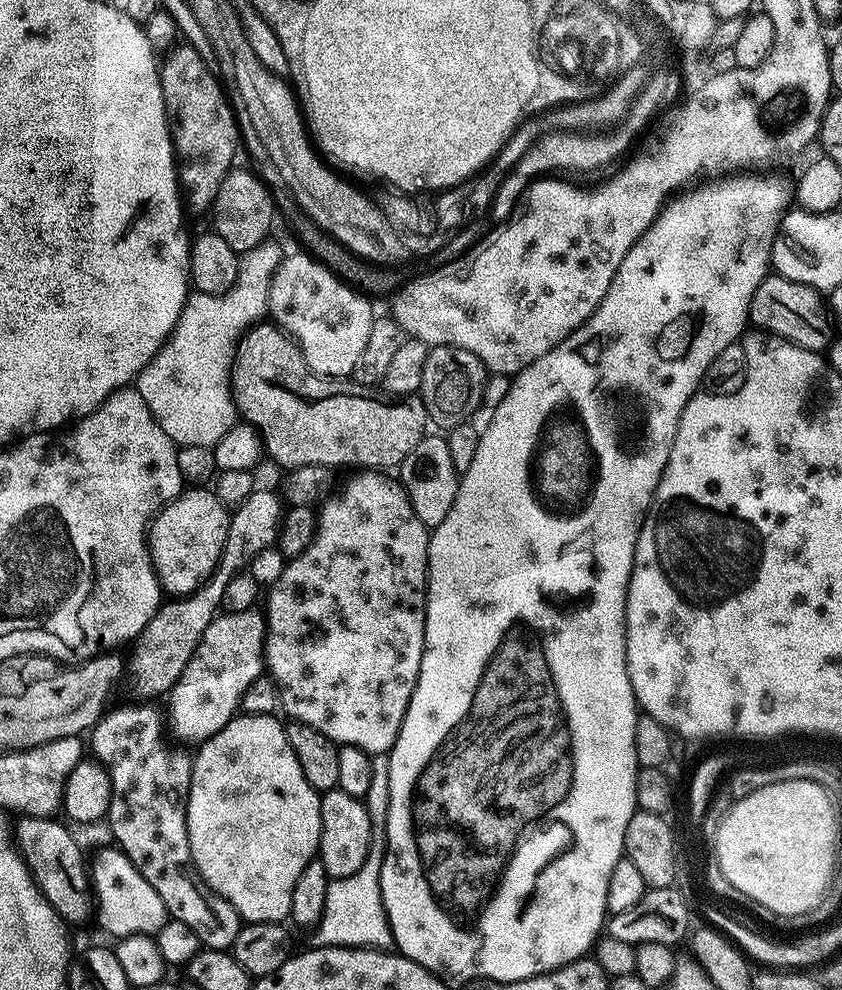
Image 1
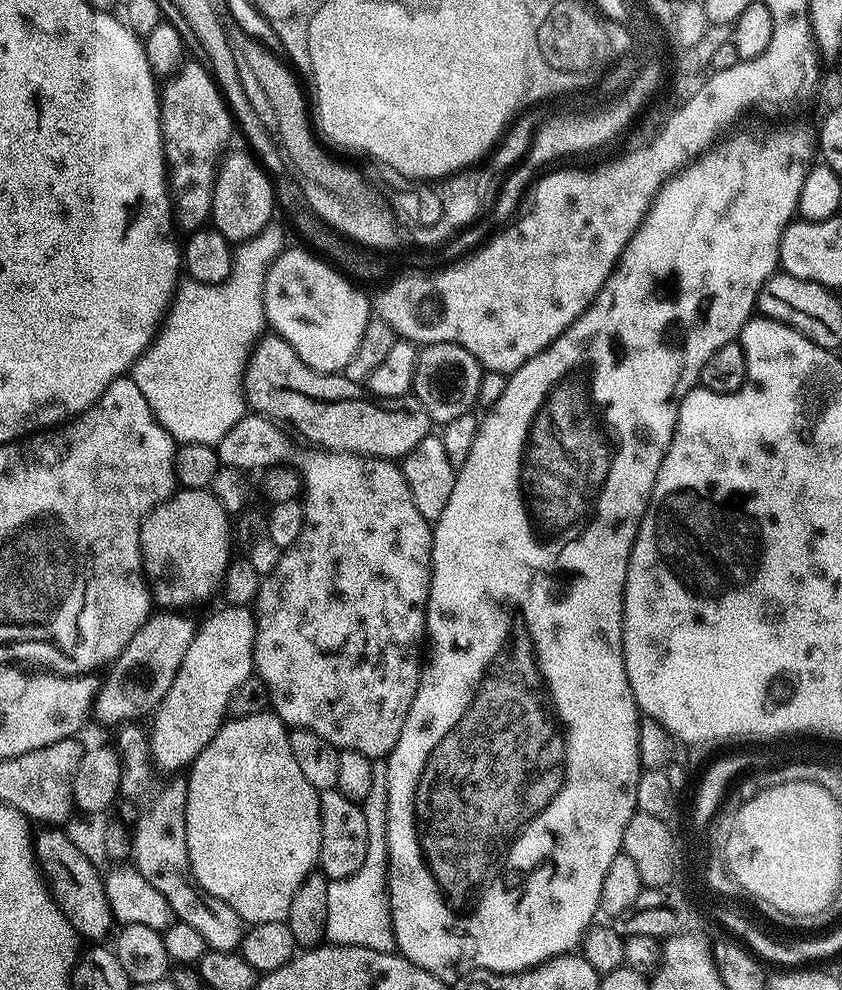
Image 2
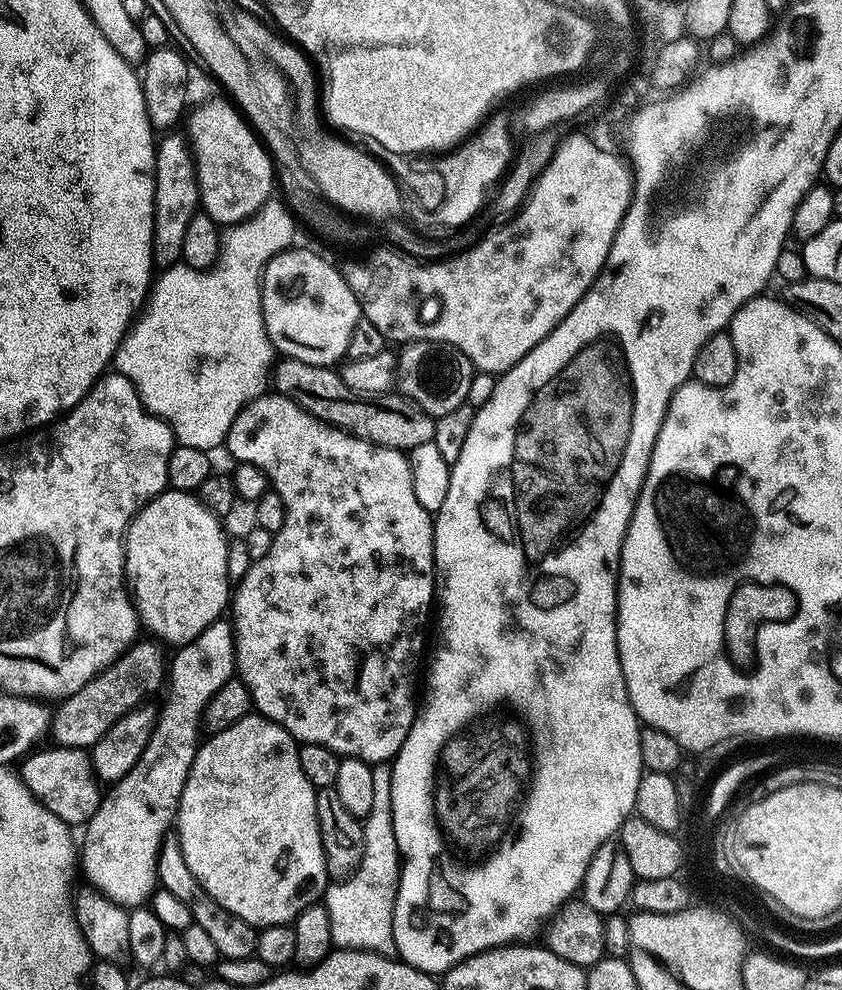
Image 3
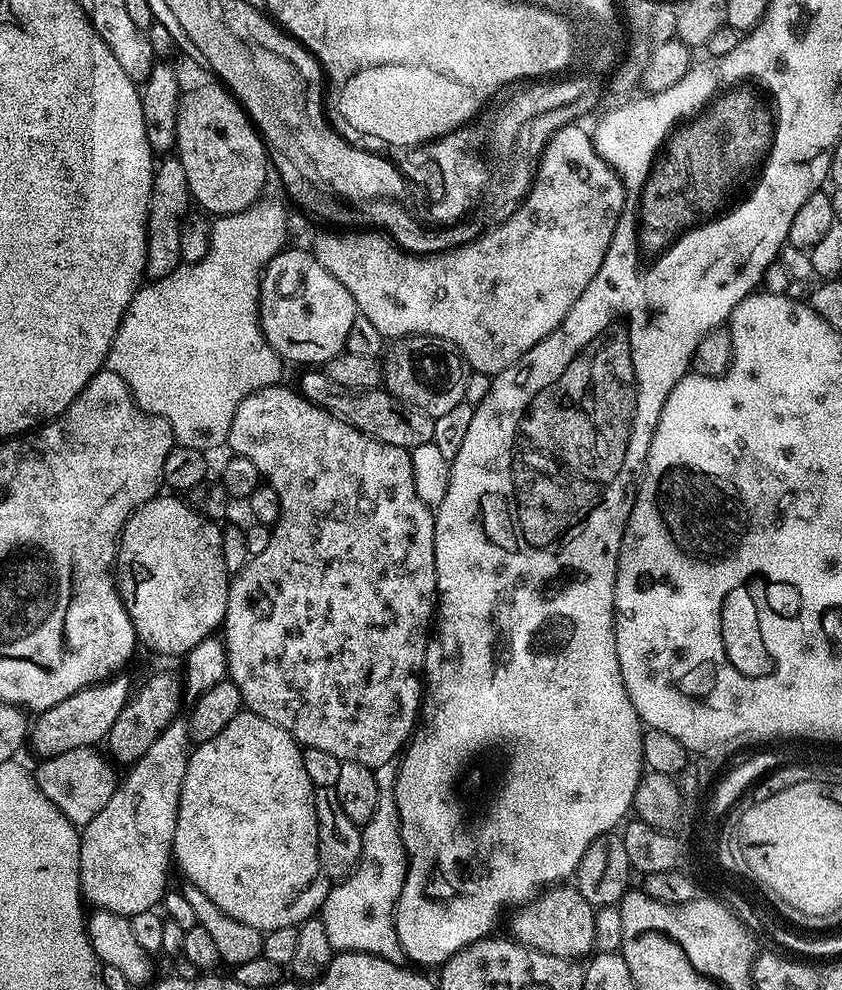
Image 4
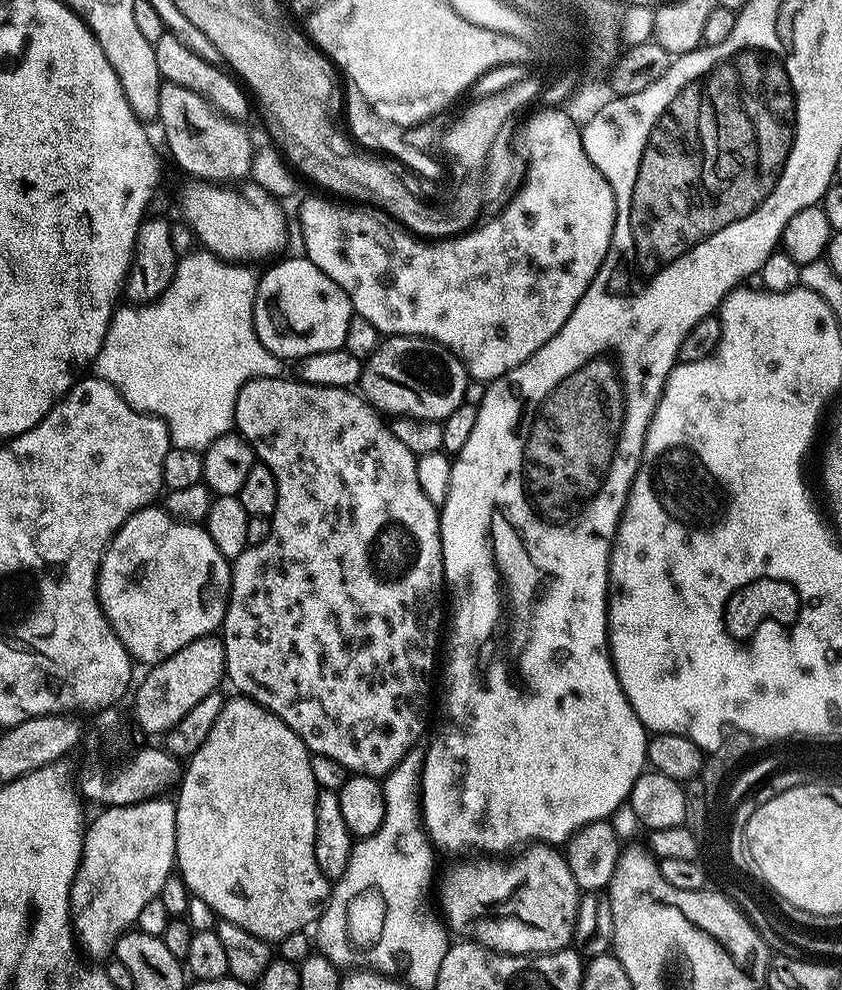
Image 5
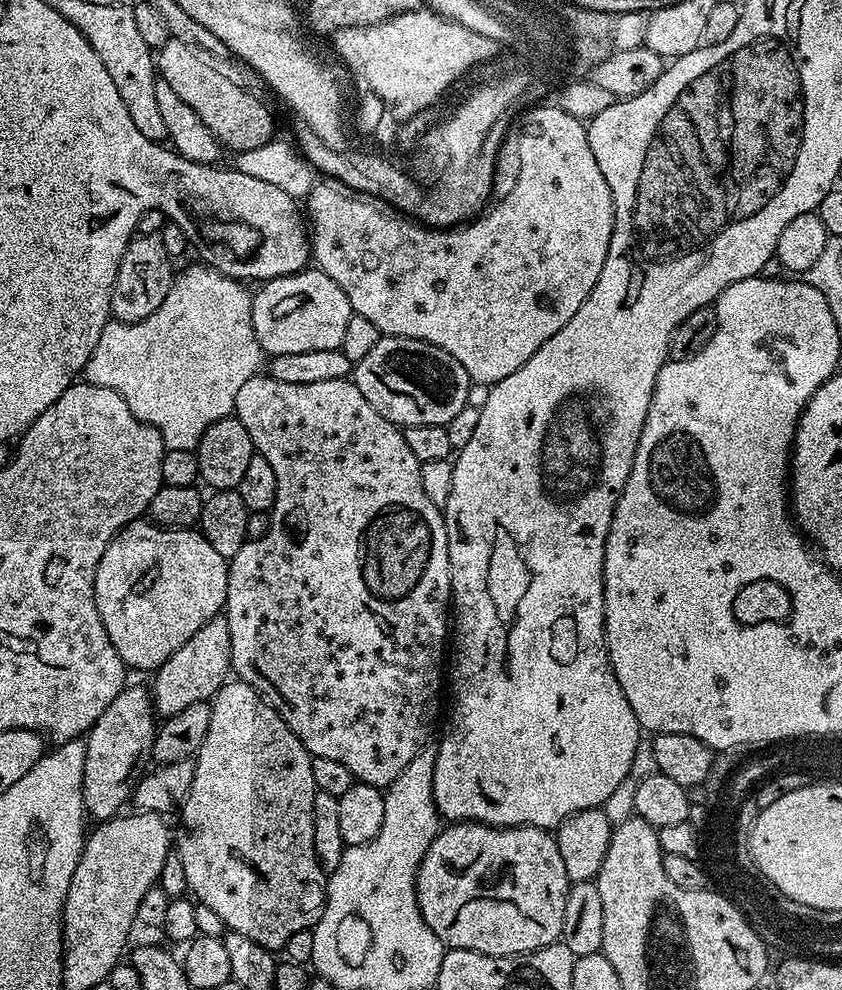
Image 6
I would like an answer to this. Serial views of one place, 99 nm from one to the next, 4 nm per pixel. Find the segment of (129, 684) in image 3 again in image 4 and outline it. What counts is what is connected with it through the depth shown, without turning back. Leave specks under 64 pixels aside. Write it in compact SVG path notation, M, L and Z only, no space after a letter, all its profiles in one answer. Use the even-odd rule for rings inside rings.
M120 674L115 678L102 683L93 684L84 688L78 694L58 702L58 706L47 708L35 717L30 728L30 744L40 755L40 758L66 754L66 750L91 748L99 745L107 737L109 730L114 726L118 714L128 705L130 688L128 692L127 675Z

